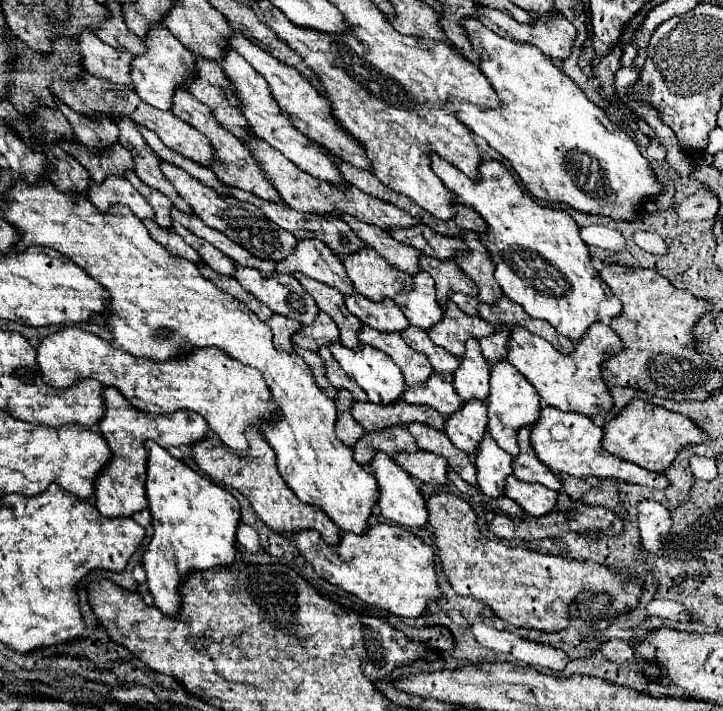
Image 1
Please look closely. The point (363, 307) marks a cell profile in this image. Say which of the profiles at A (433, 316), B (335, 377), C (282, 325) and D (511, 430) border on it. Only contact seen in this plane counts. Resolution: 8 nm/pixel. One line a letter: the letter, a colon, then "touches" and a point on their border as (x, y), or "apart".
A: touches (402, 312)
B: apart
C: apart
D: apart

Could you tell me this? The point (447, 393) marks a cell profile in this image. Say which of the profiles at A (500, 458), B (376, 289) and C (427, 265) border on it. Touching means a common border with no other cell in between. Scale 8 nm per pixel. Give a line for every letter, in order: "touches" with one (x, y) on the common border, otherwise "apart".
A: apart
B: apart
C: apart

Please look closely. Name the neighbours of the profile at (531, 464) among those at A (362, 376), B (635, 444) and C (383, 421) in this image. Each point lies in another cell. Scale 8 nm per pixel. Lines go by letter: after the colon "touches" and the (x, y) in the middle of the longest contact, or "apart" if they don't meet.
A: apart
B: apart
C: apart

